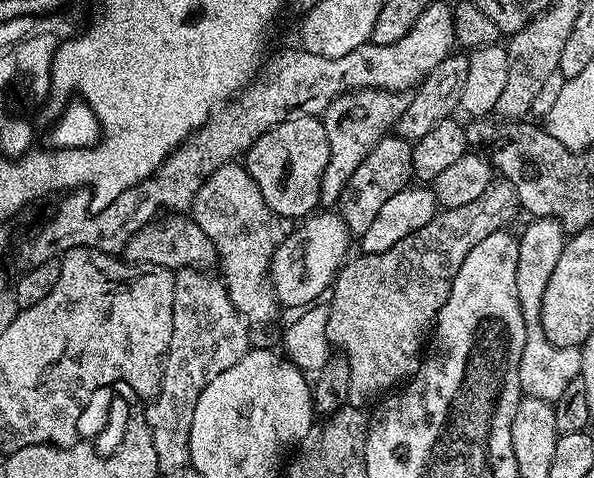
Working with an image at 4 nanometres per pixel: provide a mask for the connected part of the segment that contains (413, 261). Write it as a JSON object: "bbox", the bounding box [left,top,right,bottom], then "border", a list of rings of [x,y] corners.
{"bbox":[326,177,519,409],"border":[[[496,177],[493,178],[490,185],[486,185],[486,190],[483,191],[475,201],[470,201],[466,205],[445,207],[437,210],[433,219],[426,225],[422,225],[422,229],[410,233],[410,237],[402,237],[402,241],[398,241],[398,245],[390,245],[390,249],[386,249],[386,253],[370,253],[369,255],[360,253],[357,254],[357,259],[352,257],[345,262],[330,288],[332,300],[327,300],[326,303],[328,308],[326,337],[328,338],[329,344],[331,344],[339,354],[344,355],[350,367],[350,393],[348,394],[348,403],[351,404],[351,406],[361,409],[367,408],[367,403],[369,403],[369,405],[375,404],[381,397],[387,396],[397,385],[403,384],[405,380],[416,374],[416,368],[420,365],[422,352],[426,347],[426,340],[433,334],[436,326],[436,318],[440,316],[442,305],[446,305],[446,301],[450,297],[450,289],[454,285],[454,276],[458,273],[458,269],[462,269],[462,261],[466,261],[466,253],[470,253],[470,249],[474,249],[474,245],[478,245],[478,241],[483,241],[486,237],[490,237],[490,233],[499,231],[505,225],[508,225],[508,222],[512,219],[512,214],[518,211],[519,207],[518,193],[514,189],[512,182],[503,177]]]}

